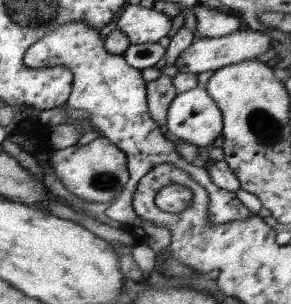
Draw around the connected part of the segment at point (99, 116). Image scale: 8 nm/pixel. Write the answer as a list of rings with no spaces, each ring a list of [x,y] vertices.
[[[68,22],[32,44],[24,54],[24,65],[29,68],[51,68],[64,65],[73,73],[74,83],[67,104],[76,110],[86,110],[90,113],[90,122],[102,131],[118,149],[126,155],[129,180],[123,190],[115,197],[112,204],[105,210],[110,219],[119,222],[130,232],[140,245],[150,246],[155,253],[154,270],[174,278],[190,279],[191,275],[199,273],[182,261],[177,261],[170,254],[171,233],[168,227],[155,225],[140,218],[132,208],[132,197],[138,182],[158,165],[168,164],[176,169],[186,171],[196,183],[199,183],[208,193],[208,222],[210,226],[223,225],[236,219],[248,219],[254,216],[235,192],[226,191],[212,183],[206,169],[186,162],[176,152],[176,143],[172,143],[148,113],[147,82],[142,78],[142,71],[126,63],[123,55],[108,53],[104,47],[105,41],[100,38],[100,31],[84,22]]]

